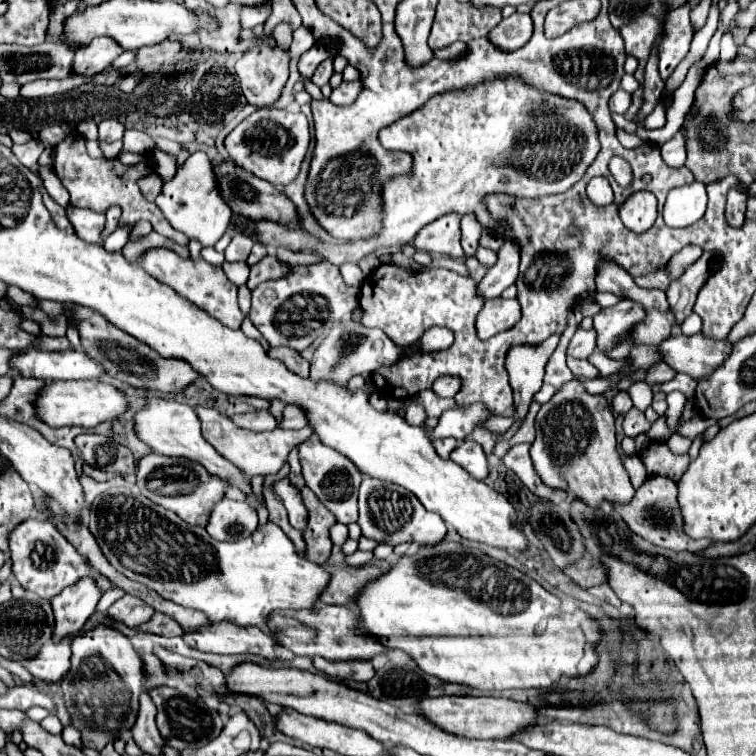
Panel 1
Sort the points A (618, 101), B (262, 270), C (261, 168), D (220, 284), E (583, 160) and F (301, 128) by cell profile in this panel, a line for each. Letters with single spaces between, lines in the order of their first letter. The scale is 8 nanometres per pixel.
A
B
C F
D
E

